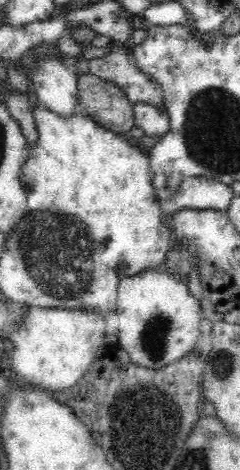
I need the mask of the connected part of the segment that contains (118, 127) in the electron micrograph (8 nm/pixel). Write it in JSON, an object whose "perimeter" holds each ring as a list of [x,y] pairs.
{"perimeter":[[[92,75],[77,78],[78,110],[115,134],[128,136],[133,127],[133,105],[116,85]]]}

